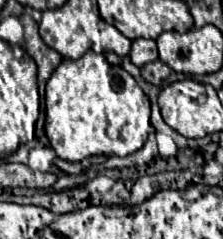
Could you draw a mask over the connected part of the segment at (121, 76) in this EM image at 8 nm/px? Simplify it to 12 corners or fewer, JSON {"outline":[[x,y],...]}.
{"outline":[[93,50],[45,90],[59,158],[127,156],[155,132],[135,78]]}

